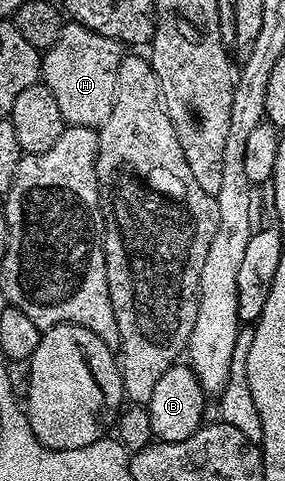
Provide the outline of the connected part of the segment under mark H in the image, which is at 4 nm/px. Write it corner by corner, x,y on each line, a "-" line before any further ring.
69,21
65,25
64,31
58,36
58,40
54,40
54,44
49,50
43,51
40,77
44,86
50,88
50,92
54,92
54,100
62,111
62,116
68,126
85,126
96,130
107,120
114,108
121,57
121,43
93,30
87,30
85,26
80,26
74,21

